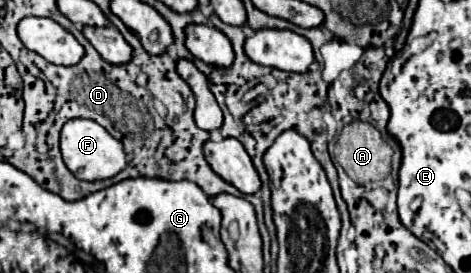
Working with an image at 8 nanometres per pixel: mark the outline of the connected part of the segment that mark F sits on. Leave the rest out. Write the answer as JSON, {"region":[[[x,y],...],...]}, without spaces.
{"region":[[[73,119],[63,125],[61,153],[69,171],[83,181],[109,179],[127,167],[127,153],[123,151],[123,145],[115,137],[111,137],[101,125],[89,119]]]}

